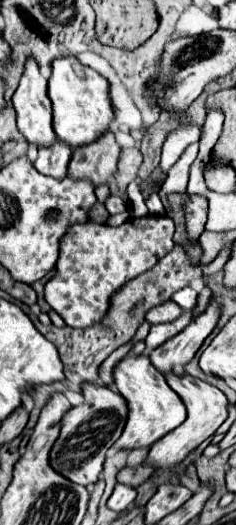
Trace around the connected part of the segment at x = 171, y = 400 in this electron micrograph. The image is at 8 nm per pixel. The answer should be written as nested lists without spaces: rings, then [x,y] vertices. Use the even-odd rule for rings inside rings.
[[[127,354],[121,362],[115,364],[113,380],[115,380],[115,386],[117,386],[119,394],[125,398],[127,410],[129,410],[123,434],[113,444],[115,448],[133,450],[133,448],[151,446],[185,420],[185,406],[181,404],[179,396],[167,386],[163,374],[153,368],[153,364],[147,356]]]

